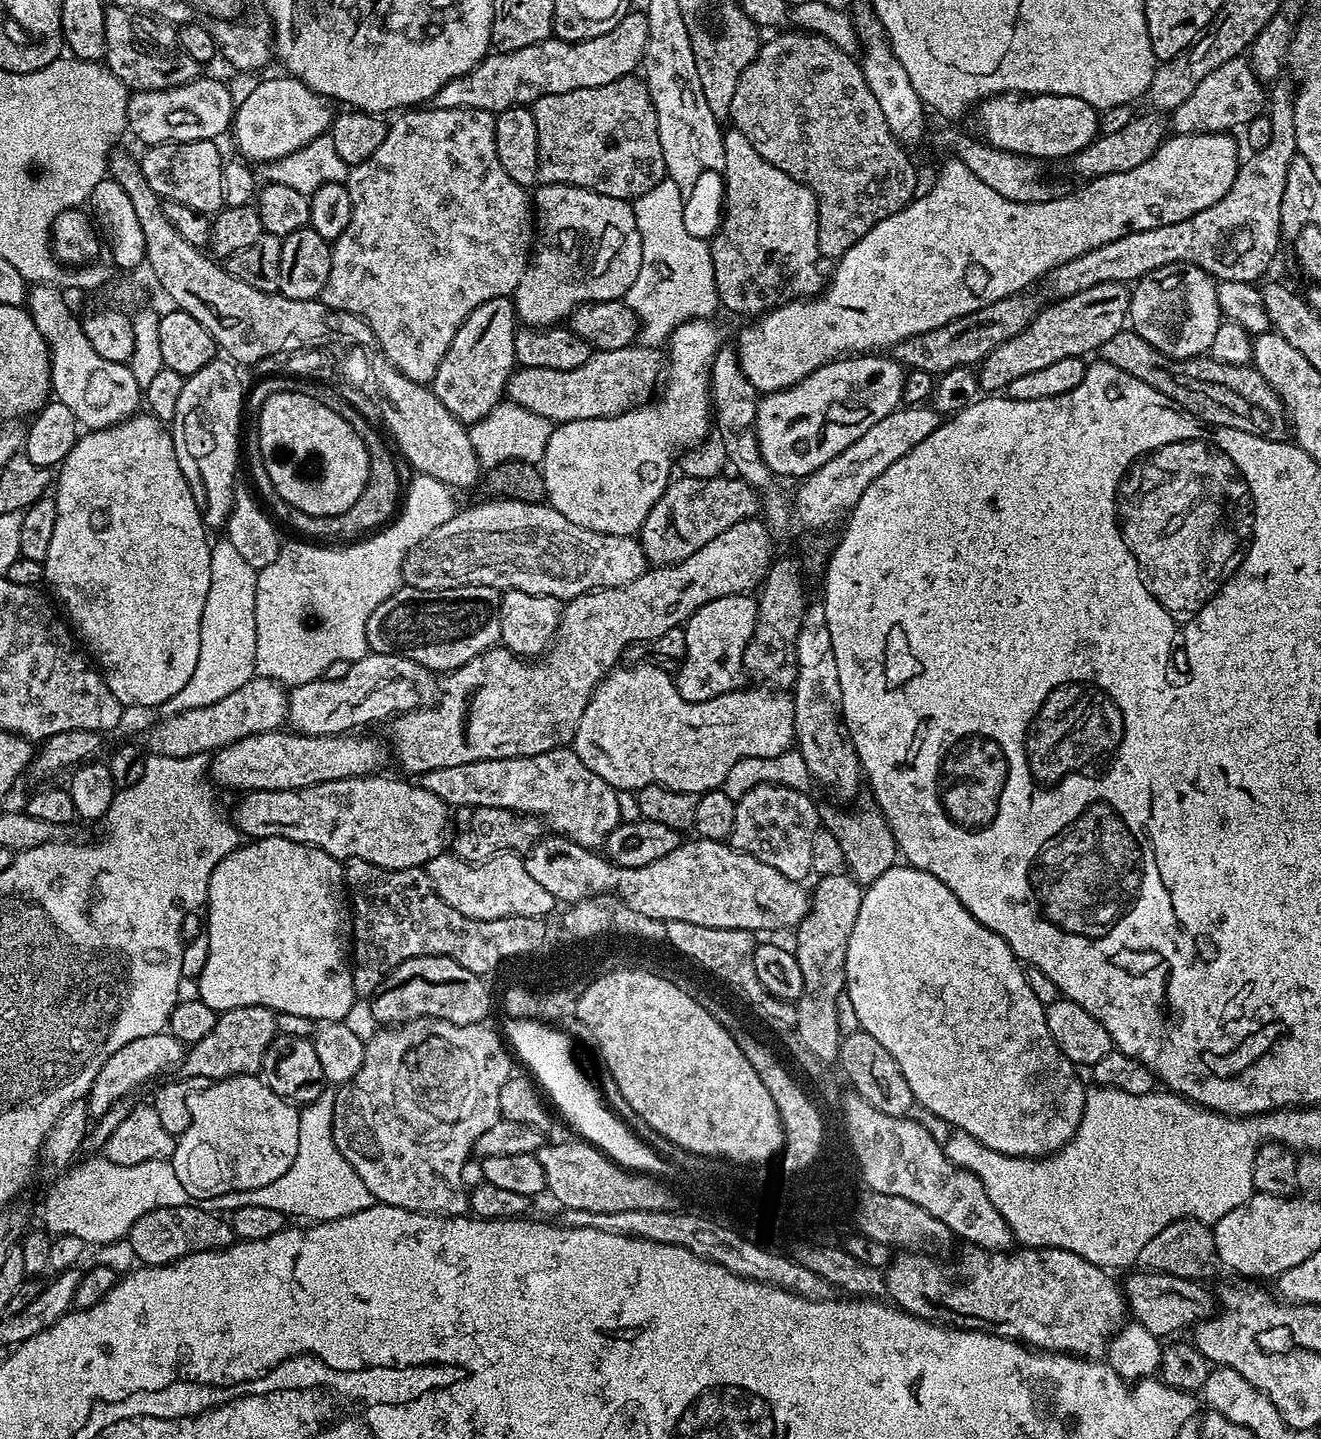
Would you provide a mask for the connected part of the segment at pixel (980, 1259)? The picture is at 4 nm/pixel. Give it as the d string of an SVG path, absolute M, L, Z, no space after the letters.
M972 1246L964 1251L968 1252L961 1254L957 1264L943 1264L938 1260L940 1258L919 1250L901 1251L884 1272L891 1303L912 1316L937 1324L989 1332L1008 1340L1018 1340L1036 1350L1085 1358L1103 1357L1112 1337L1125 1323L1124 1290L1112 1277L1115 1275L1094 1262L1086 1262L1086 1258L1070 1250L1020 1246L1009 1252L989 1252L986 1248Z

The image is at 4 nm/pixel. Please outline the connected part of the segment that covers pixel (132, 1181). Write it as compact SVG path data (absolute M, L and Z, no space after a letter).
M99 1154L73 1163L57 1176L60 1177L44 1196L44 1226L56 1236L74 1234L74 1238L82 1238L88 1246L123 1241L134 1222L138 1222L142 1214L150 1214L150 1210L193 1203L186 1186L178 1182L174 1166L167 1160L122 1166Z

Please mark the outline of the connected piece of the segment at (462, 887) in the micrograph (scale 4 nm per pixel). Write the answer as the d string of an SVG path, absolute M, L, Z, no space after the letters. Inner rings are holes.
M501 852L498 856L479 862L464 860L455 854L441 854L427 864L426 871L428 881L442 902L446 902L446 906L454 906L458 914L466 914L466 918L548 918L552 907L557 907L558 904L536 879L530 878L523 859L511 852Z

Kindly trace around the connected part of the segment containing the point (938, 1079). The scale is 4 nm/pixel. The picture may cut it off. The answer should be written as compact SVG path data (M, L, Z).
M898 862L893 868L886 870L886 874L874 878L874 882L864 888L862 906L858 906L858 918L854 922L854 930L850 930L850 942L846 946L846 974L844 975L844 982L846 990L850 994L850 1002L854 1002L854 1010L858 1014L858 1022L861 1029L866 1034L870 1034L870 1038L875 1038L890 1053L890 1058L894 1058L894 1062L898 1062L898 1070L902 1070L903 1076L906 1077L906 1082L912 1091L912 1099L919 1107L930 1110L930 1114L942 1118L953 1129L978 1138L978 1142L987 1148L998 1150L1000 1154L1006 1154L1007 1156L1030 1156L1033 1158L1051 1156L1052 1153L1059 1150L1062 1146L1066 1146L1074 1138L1074 1134L1082 1122L1086 1087L1084 1088L1083 1082L1076 1077L1076 1072L1078 1072L1077 1065L1070 1063L1058 1050L1054 1038L1050 1038L1050 1026L1046 1026L1046 1014L1044 1013L1046 1006L1042 1002L1038 1002L1038 998L1034 998L1034 990L1030 990L1030 982L1026 982L1025 965L1013 954L1008 943L998 934L994 934L994 930L982 926L982 922L978 922L978 918L974 918L974 914L970 914L970 910L966 910L966 906L962 906L962 902L958 902L958 898L954 898L952 891L942 882L938 882L938 878L934 878L934 874L926 874L926 870L913 868L907 862Z

